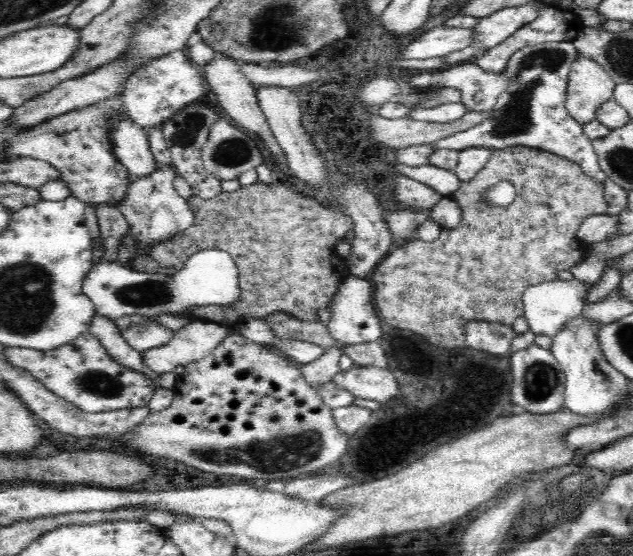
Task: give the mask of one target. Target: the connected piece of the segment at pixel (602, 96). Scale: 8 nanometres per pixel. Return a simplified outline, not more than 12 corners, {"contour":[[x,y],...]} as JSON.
{"contour":[[579,52],[566,109],[581,126],[614,100],[616,83]]}

